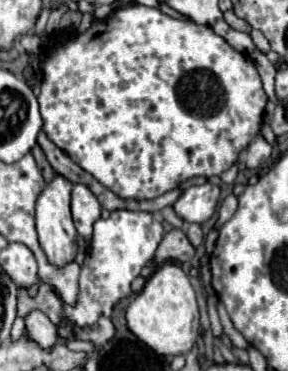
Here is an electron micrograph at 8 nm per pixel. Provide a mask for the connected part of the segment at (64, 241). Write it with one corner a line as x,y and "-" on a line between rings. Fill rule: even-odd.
57,175
53,179
53,183
49,183
43,193
37,199
37,211
35,211
35,227
37,227
37,235
39,235
39,245
47,257
47,261
55,267
65,267
67,263
75,261
77,255
77,229
73,225
71,219
71,183

